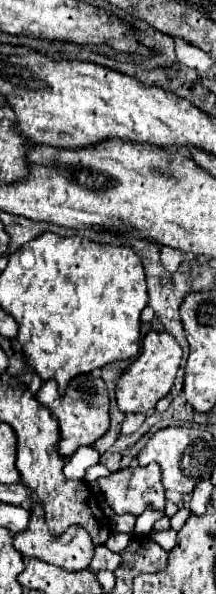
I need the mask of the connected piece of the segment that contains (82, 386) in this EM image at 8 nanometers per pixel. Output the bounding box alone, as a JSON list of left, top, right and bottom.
[37,369,109,457]

